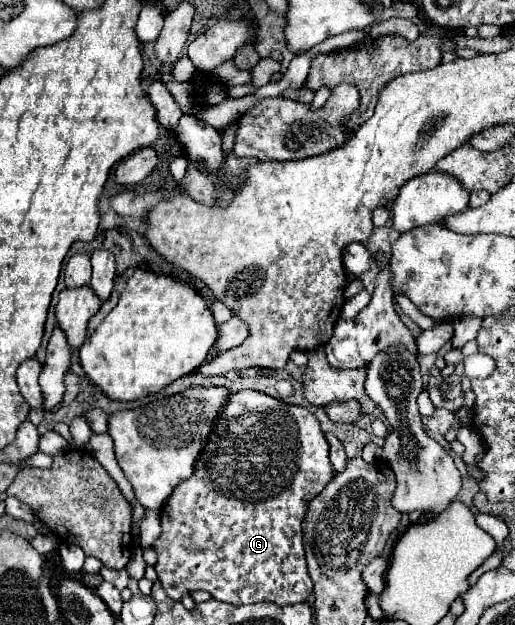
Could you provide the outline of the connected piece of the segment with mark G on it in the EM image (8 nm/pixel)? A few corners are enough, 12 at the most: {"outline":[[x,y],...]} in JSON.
{"outline":[[232,393],[160,511],[174,601],[312,593],[320,423]]}

